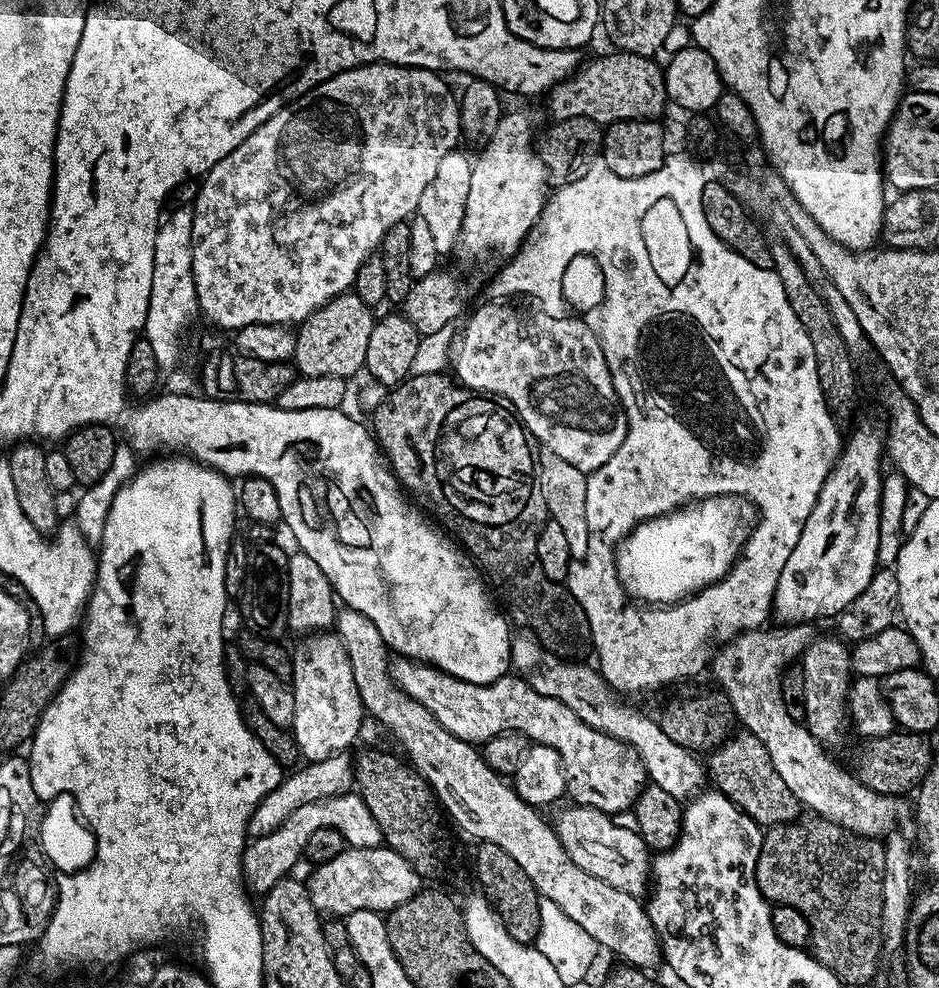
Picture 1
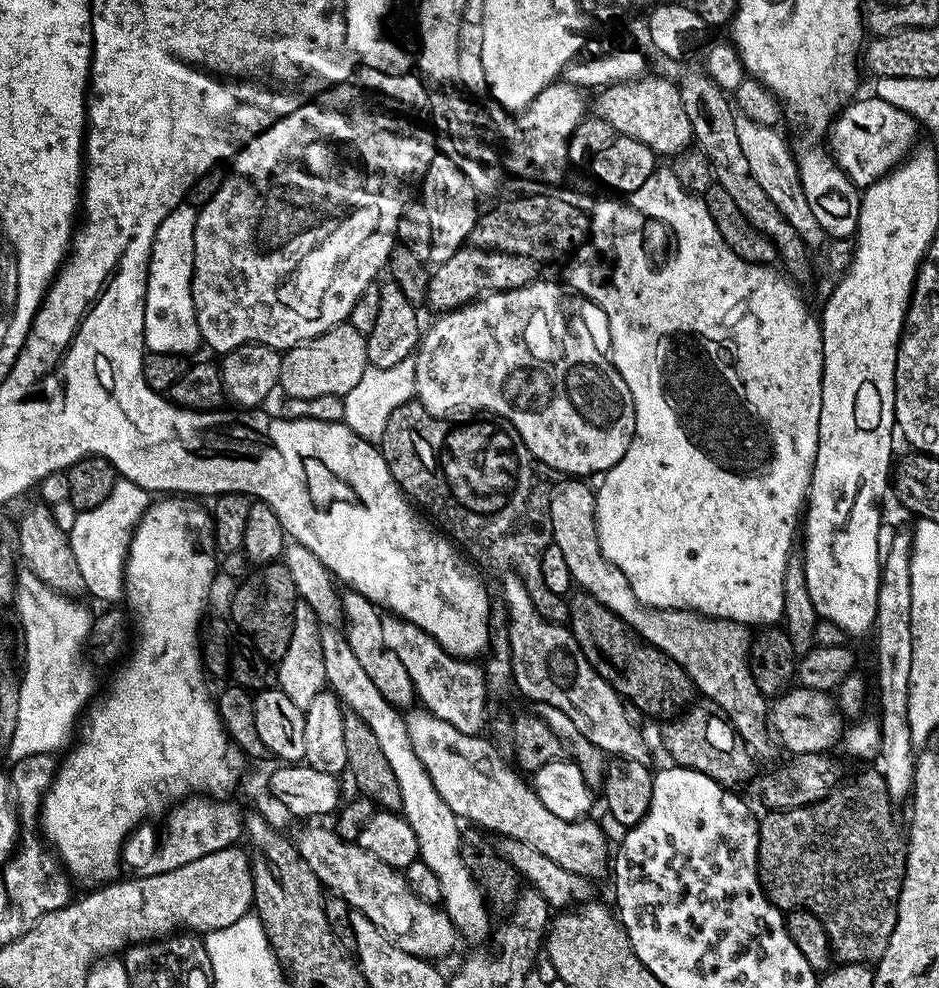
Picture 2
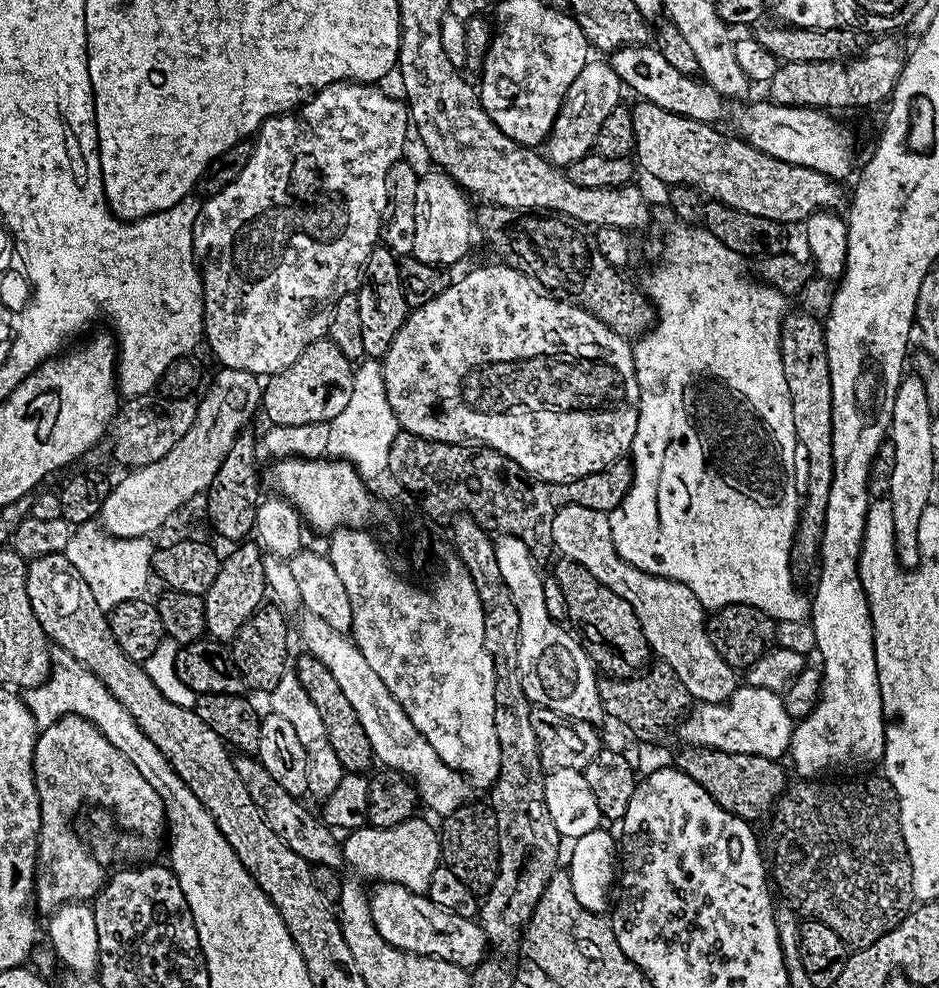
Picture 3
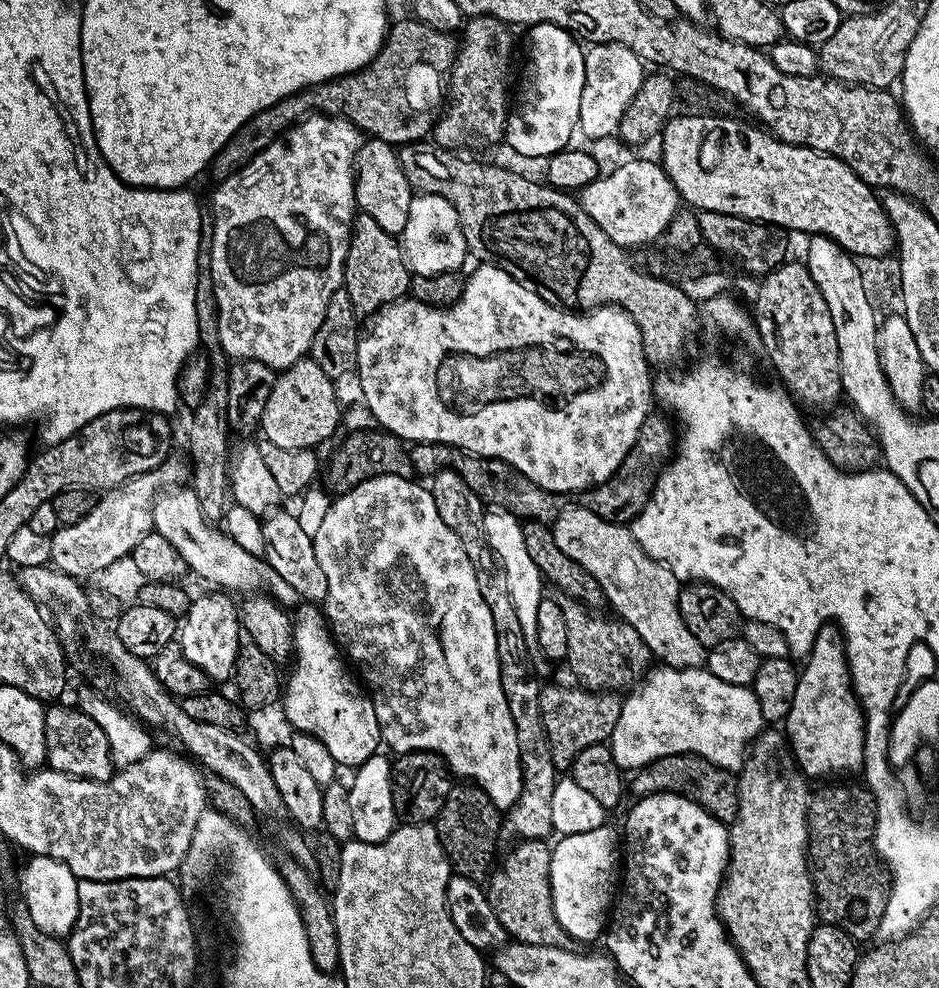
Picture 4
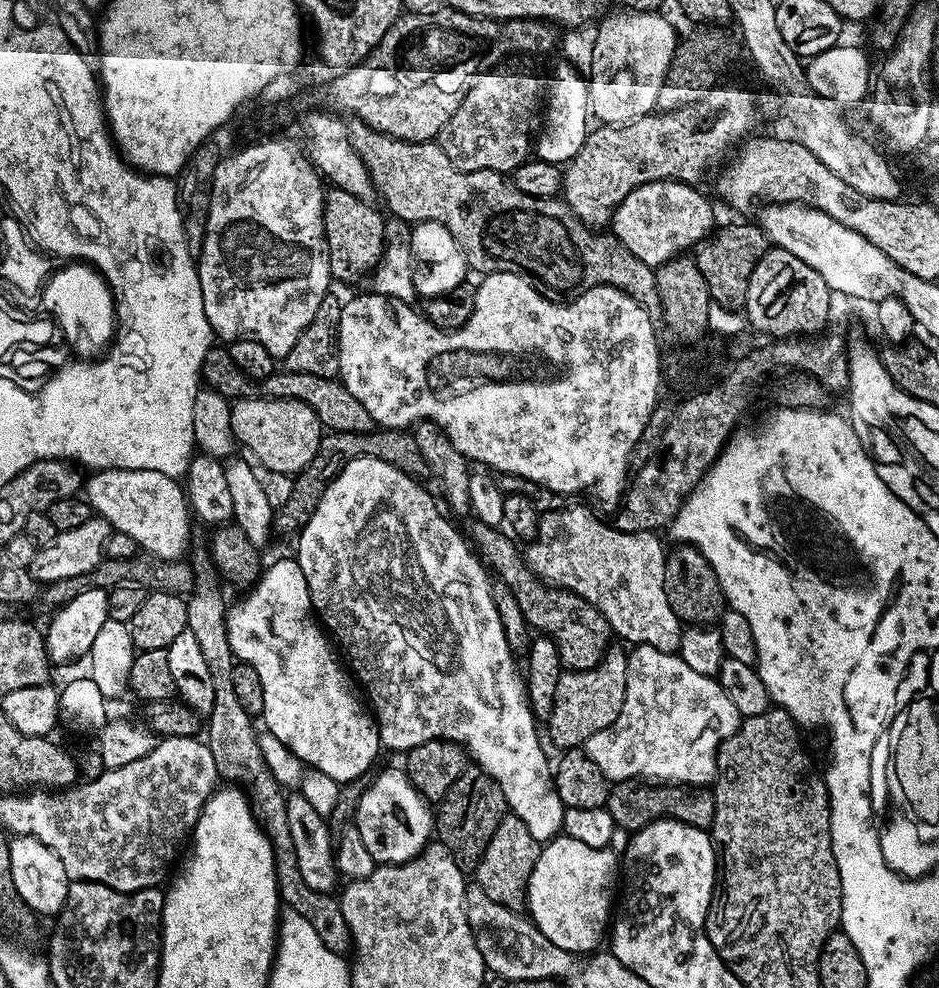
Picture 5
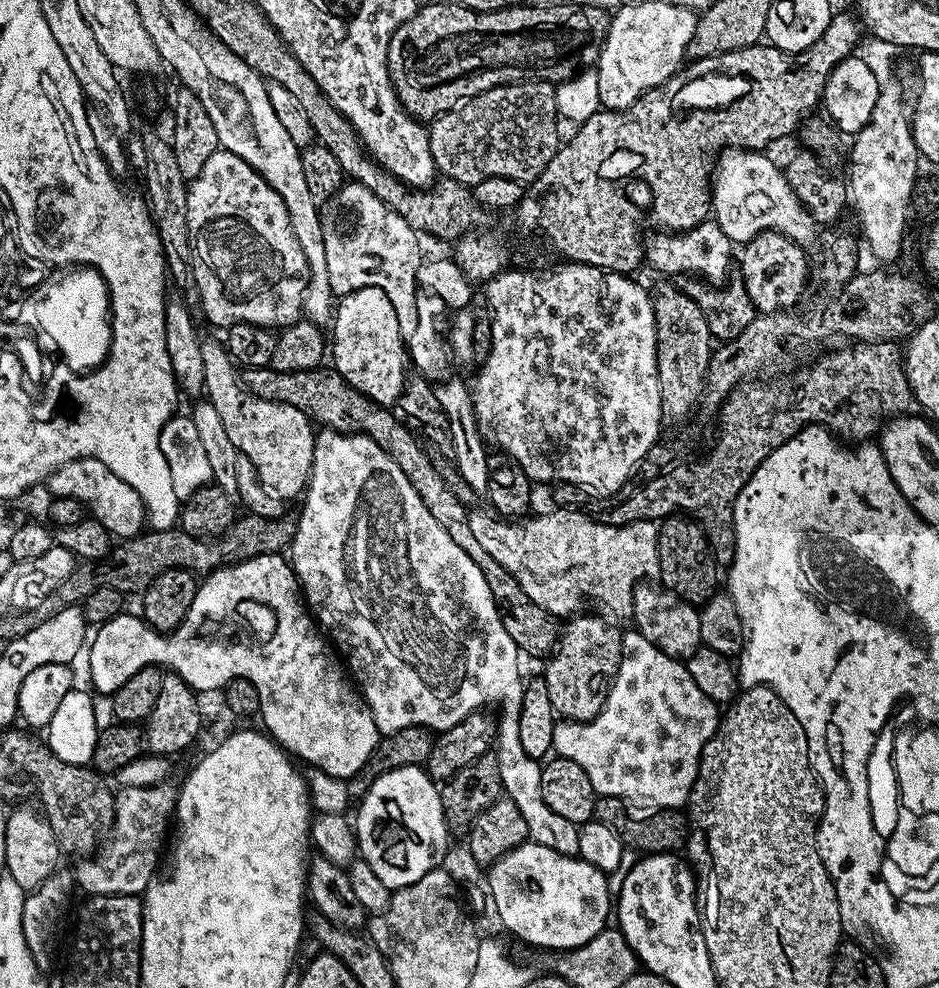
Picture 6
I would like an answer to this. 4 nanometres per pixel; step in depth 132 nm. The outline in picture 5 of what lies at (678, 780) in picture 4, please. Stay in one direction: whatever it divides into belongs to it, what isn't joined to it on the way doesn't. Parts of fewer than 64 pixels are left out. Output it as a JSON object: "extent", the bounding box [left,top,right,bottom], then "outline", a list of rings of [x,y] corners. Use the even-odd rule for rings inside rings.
{"extent":[606,780,716,834],"outline":[[[622,780],[609,787],[606,807],[610,818],[614,818],[617,829],[624,831],[625,828],[625,833],[631,834],[655,820],[677,820],[695,828],[711,829],[716,804],[712,801],[711,791],[701,790],[696,786]]]}

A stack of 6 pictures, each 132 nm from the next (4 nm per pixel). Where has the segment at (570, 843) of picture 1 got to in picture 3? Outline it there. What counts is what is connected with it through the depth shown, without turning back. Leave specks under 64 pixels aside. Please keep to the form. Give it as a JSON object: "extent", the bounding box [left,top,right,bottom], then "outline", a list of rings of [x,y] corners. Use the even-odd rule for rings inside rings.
{"extent":[300,614,474,818],"outline":[[[304,614],[300,620],[300,640],[305,644],[307,655],[318,658],[322,666],[334,674],[342,694],[354,706],[354,714],[358,714],[358,722],[362,722],[362,730],[366,730],[366,738],[370,738],[372,755],[377,761],[381,760],[384,768],[393,768],[401,772],[416,785],[418,800],[432,812],[437,812],[440,818],[449,816],[454,810],[469,803],[473,799],[474,789],[466,777],[458,770],[446,766],[442,758],[426,742],[426,738],[410,722],[406,710],[392,697],[390,690],[386,690],[386,682],[374,674],[370,662],[362,658],[355,639],[351,635],[334,630],[330,622],[311,614]]]}

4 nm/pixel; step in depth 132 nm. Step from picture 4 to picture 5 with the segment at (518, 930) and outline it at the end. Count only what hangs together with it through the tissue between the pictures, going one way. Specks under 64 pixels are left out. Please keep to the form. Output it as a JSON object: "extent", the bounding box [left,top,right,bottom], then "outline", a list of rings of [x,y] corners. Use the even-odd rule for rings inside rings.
{"extent":[474,814,541,909],"outline":[[[505,814],[502,822],[498,822],[498,830],[494,830],[494,838],[490,838],[490,846],[486,846],[486,854],[482,854],[482,862],[478,862],[474,873],[474,883],[494,902],[507,908],[519,909],[525,903],[530,874],[540,857],[541,841],[526,830],[526,822],[522,818]]]}

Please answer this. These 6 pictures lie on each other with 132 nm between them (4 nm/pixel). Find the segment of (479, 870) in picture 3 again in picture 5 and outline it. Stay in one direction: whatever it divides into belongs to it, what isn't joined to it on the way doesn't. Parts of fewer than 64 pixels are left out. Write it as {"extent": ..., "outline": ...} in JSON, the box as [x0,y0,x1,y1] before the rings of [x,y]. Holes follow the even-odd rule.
{"extent":[434,766,508,874],"outline":[[[465,766],[458,782],[450,786],[434,812],[435,835],[439,843],[450,850],[450,858],[454,858],[458,870],[465,874],[475,873],[478,862],[482,862],[482,854],[486,854],[486,846],[490,846],[490,838],[494,838],[494,830],[498,830],[498,822],[502,822],[508,811],[508,803],[498,782],[478,767]]]}

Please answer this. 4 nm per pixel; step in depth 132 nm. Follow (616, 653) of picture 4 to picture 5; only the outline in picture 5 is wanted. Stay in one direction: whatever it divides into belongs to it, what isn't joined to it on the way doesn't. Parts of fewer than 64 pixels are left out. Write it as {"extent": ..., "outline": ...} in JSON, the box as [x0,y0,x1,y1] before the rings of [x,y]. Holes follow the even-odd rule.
{"extent":[467,519,614,672],"outline":[[[473,519],[471,523],[467,535],[475,551],[493,573],[496,571],[500,575],[497,576],[499,583],[505,584],[510,594],[514,594],[518,602],[518,610],[522,610],[529,629],[547,636],[552,641],[553,646],[558,650],[561,665],[567,671],[581,672],[593,668],[604,657],[614,640],[612,627],[608,625],[603,614],[593,604],[586,603],[573,592],[568,592],[565,588],[551,587],[534,575],[521,549],[519,552],[515,548],[517,545],[510,539],[507,531],[499,527],[491,528],[477,519]]]}

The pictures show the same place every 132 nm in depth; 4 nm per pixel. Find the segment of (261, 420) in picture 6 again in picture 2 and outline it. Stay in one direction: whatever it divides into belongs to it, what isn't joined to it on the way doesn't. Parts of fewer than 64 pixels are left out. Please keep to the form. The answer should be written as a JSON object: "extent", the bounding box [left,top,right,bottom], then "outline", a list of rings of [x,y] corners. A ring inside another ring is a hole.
{"extent":[279,322,369,400],"outline":[[[350,322],[336,324],[320,336],[287,349],[280,357],[279,391],[289,400],[343,397],[354,386],[358,386],[362,374],[369,368],[368,338]]]}

